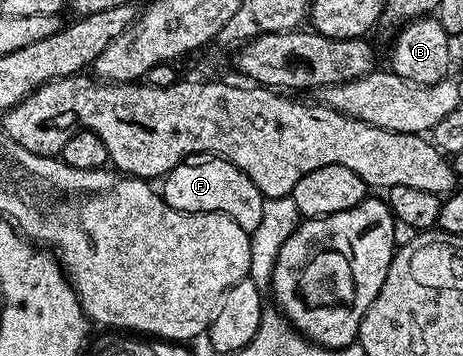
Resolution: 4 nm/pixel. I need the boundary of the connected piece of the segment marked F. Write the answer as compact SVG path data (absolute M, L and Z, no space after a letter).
M205 155L200 159L186 159L165 174L163 184L165 186L160 186L159 192L168 205L175 207L175 211L222 213L235 219L235 223L239 223L239 227L250 235L263 220L263 203L267 198L261 194L259 187L255 187L255 183L251 183L246 173L222 157Z

